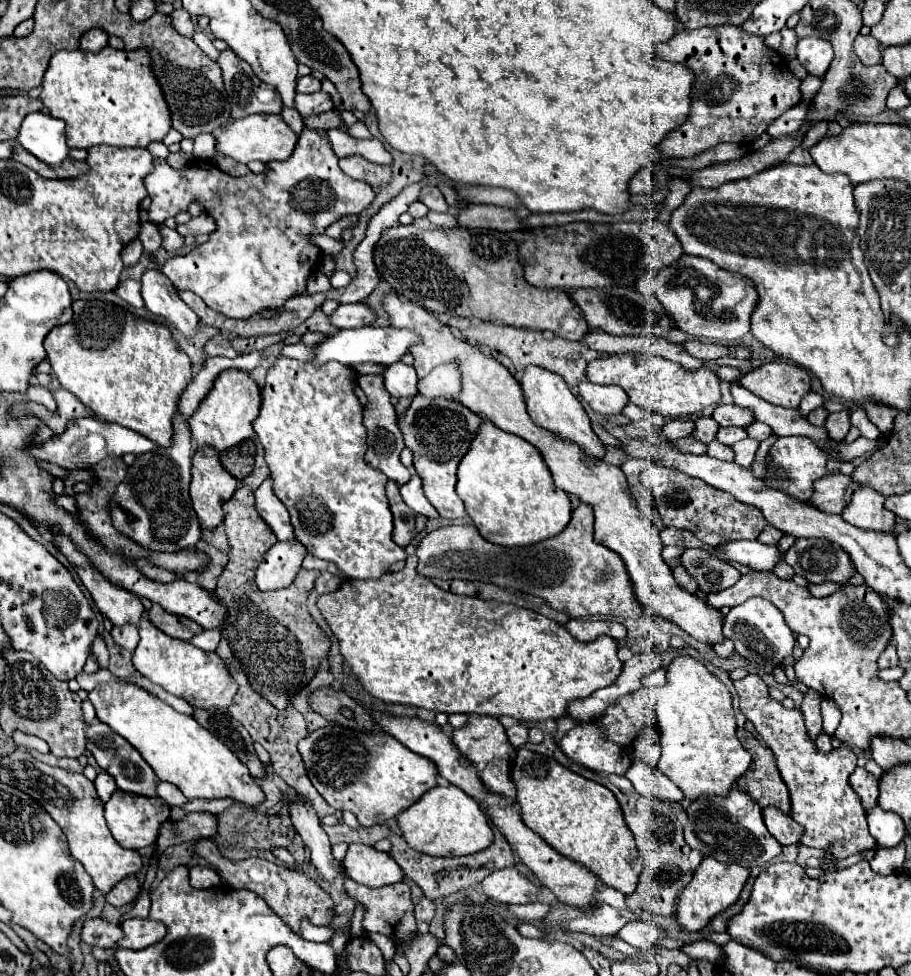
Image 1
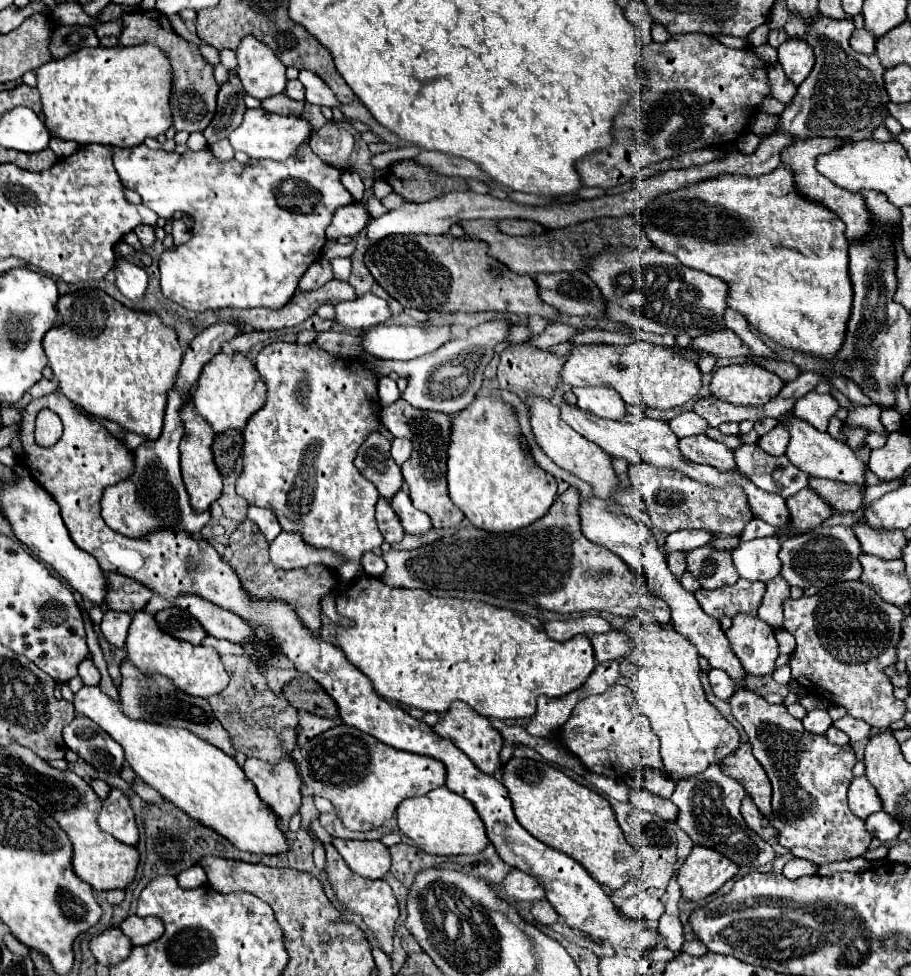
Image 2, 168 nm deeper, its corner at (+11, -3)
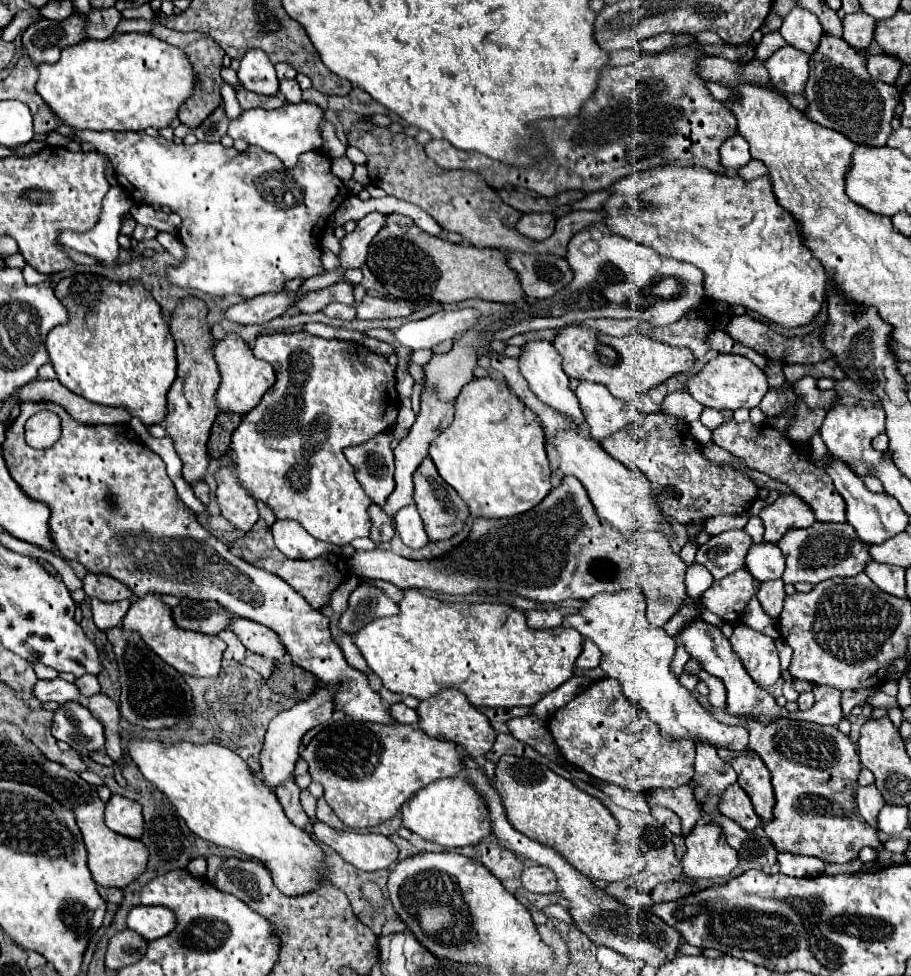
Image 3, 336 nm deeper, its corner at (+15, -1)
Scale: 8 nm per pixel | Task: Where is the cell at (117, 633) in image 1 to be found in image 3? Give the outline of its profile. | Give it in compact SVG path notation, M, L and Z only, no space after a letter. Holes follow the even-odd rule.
M92 600L92 614L94 614L94 624L100 630L108 630L114 626L122 624L122 618L126 616L128 608L130 608L130 600L120 600L120 602L100 602L100 600Z

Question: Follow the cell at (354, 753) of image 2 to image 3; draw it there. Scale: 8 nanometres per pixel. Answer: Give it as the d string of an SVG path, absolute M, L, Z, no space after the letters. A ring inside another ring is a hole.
M342 720L316 734L302 758L310 766L312 780L324 786L330 808L354 830L390 820L420 788L438 778L458 776L464 770L464 754L456 744L430 738L408 724L376 726L374 722Z

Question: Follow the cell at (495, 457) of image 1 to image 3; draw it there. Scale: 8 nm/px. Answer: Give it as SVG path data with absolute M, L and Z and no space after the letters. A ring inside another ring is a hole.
M486 376L474 378L458 394L454 422L432 442L430 458L436 464L438 474L470 506L474 518L510 518L534 508L552 488L544 442L544 430L536 414L508 390L506 382Z

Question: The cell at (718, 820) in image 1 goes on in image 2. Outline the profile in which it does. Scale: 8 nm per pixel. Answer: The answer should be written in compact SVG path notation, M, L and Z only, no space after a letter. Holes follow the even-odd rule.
M714 764L706 772L690 780L680 780L670 800L678 806L678 828L682 828L696 846L712 848L728 856L736 866L748 866L750 870L756 870L758 866L774 860L774 850L768 842L764 842L756 832L746 826L740 814L740 804L744 796L744 788L740 788L736 780L724 776L718 764Z

